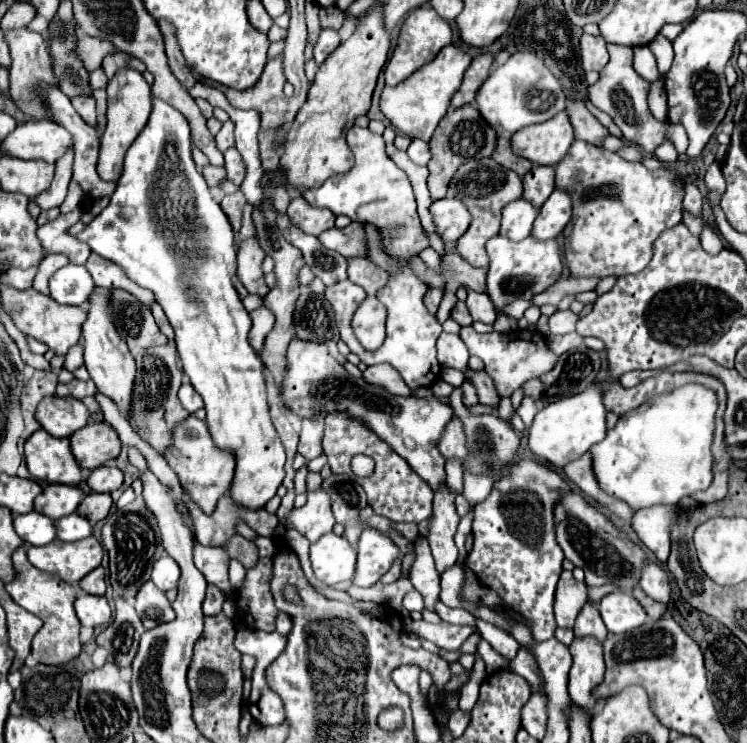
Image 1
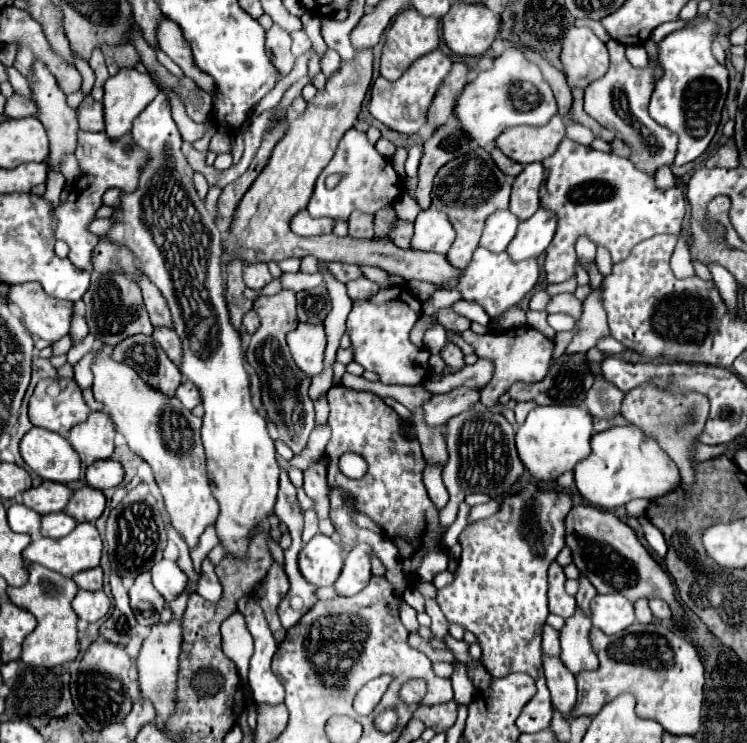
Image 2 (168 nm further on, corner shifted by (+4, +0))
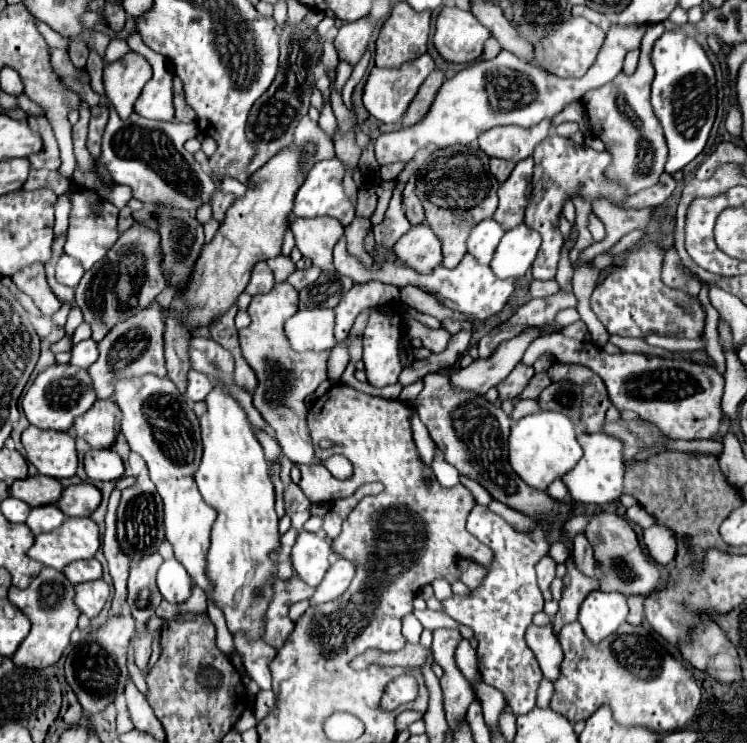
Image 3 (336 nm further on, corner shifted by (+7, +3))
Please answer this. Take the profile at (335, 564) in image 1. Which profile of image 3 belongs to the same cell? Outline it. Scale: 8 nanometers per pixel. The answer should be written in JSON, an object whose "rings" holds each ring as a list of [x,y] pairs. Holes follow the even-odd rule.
{"rings":[[[301,531],[291,551],[291,563],[297,575],[311,587],[321,583],[325,571],[329,569],[331,545],[323,535]]]}

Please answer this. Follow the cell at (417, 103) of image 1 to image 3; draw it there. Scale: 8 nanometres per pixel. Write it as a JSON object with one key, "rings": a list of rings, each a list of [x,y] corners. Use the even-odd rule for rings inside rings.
{"rings":[[[425,53],[419,59],[413,59],[409,63],[403,63],[399,69],[379,69],[373,67],[369,73],[369,79],[365,83],[365,91],[363,91],[363,105],[365,109],[379,121],[383,123],[397,123],[403,113],[407,111],[409,103],[413,101],[413,97],[417,95],[421,83],[427,79],[427,75],[435,69],[433,59]]]}

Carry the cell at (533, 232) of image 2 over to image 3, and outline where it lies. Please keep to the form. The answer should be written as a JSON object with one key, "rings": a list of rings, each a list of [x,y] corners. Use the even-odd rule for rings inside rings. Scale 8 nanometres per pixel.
{"rings":[[[525,223],[507,231],[493,255],[491,271],[499,279],[521,279],[533,265],[541,237]]]}

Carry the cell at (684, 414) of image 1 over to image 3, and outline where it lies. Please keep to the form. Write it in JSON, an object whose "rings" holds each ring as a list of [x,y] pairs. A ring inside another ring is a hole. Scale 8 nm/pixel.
{"rings":[[[581,433],[577,441],[583,447],[583,457],[579,459],[577,467],[563,475],[563,483],[569,489],[569,495],[587,505],[605,505],[609,501],[617,501],[623,487],[623,445],[619,439],[609,437],[605,433]]]}

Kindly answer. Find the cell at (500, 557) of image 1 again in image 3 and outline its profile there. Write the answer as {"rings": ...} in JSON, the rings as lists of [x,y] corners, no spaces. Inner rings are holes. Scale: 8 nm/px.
{"rings":[[[477,505],[467,517],[467,531],[493,549],[493,563],[487,567],[483,585],[471,591],[469,597],[457,597],[443,601],[445,613],[457,623],[465,623],[475,631],[479,641],[477,655],[481,665],[483,681],[499,689],[515,715],[525,715],[535,707],[535,693],[543,673],[537,665],[535,655],[525,645],[525,629],[537,611],[543,611],[543,595],[537,587],[535,565],[549,551],[549,543],[541,527],[531,533],[517,533],[499,515],[493,515],[483,505]]]}

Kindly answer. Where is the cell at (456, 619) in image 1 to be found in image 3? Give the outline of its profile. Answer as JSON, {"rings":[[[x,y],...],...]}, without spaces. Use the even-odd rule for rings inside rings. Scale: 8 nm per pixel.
{"rings":[[[463,639],[457,649],[455,649],[455,663],[459,667],[459,671],[465,675],[465,679],[469,679],[469,685],[473,687],[481,675],[479,675],[479,659],[477,659],[477,651],[469,645],[467,639]]]}

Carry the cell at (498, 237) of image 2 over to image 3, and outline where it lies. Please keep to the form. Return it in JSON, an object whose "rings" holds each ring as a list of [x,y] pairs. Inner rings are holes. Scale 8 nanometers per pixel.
{"rings":[[[485,219],[473,227],[467,239],[467,251],[477,259],[477,263],[489,265],[503,233],[503,227],[495,219]]]}

